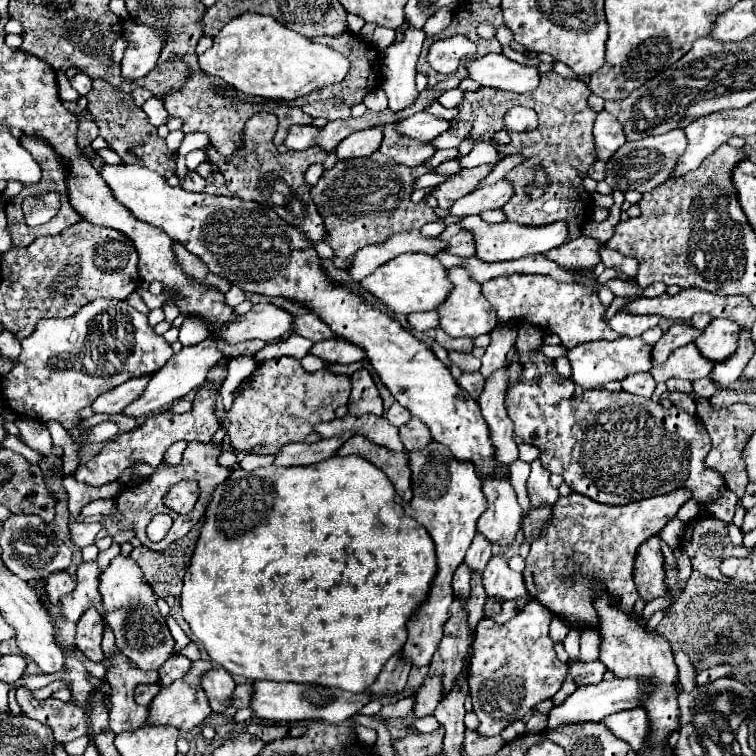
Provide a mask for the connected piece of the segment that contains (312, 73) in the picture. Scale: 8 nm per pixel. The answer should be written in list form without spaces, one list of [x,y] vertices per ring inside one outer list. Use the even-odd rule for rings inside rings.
[[[246,12],[230,20],[214,38],[214,46],[198,56],[200,68],[226,80],[238,92],[262,98],[294,100],[326,84],[340,82],[350,64],[340,52],[316,44],[276,22],[272,16]]]

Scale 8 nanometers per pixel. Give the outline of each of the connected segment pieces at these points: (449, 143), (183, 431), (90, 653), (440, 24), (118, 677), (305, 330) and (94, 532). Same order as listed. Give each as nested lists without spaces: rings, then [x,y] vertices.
[[[456,124],[456,128],[452,128],[452,130],[436,136],[436,140],[430,140],[428,144],[434,146],[436,150],[438,148],[456,148],[462,142],[466,130],[468,130],[468,124]]]
[[[226,358],[220,360],[220,366],[216,370],[212,370],[208,374],[208,380],[206,380],[206,386],[196,392],[196,398],[194,398],[194,408],[192,412],[186,412],[186,414],[176,414],[172,410],[166,410],[166,412],[158,412],[158,414],[152,414],[146,418],[146,422],[142,426],[138,426],[136,430],[132,432],[124,432],[120,434],[116,440],[110,440],[100,452],[98,456],[94,456],[88,464],[80,466],[74,474],[74,478],[78,482],[86,482],[90,486],[102,486],[102,484],[108,484],[112,480],[118,480],[120,472],[124,468],[128,468],[132,462],[136,460],[142,460],[142,462],[148,462],[152,468],[162,460],[164,452],[178,440],[198,440],[198,442],[210,442],[214,432],[220,428],[216,416],[214,416],[214,386],[216,384],[222,384],[224,378],[226,378]]]
[[[94,608],[86,610],[76,622],[76,648],[82,650],[92,662],[104,660],[104,654],[100,648],[102,634],[104,634],[104,626],[102,626],[100,614]]]
[[[440,8],[434,16],[431,16],[423,28],[426,36],[434,36],[445,30],[450,24],[453,13],[448,8]]]
[[[120,650],[110,654],[110,666],[106,668],[106,682],[110,684],[110,728],[114,734],[132,732],[144,724],[146,708],[138,706],[132,698],[132,684],[140,684],[142,678],[158,678],[156,672],[140,672],[132,666]]]
[[[308,312],[308,314],[302,314],[302,316],[296,316],[294,318],[296,322],[296,334],[312,340],[312,342],[320,342],[320,340],[330,340],[330,338],[336,338],[336,334],[328,328],[328,324],[324,324],[314,312]]]
[[[70,514],[70,532],[72,532],[72,538],[78,546],[84,548],[84,546],[94,544],[100,530],[102,530],[100,524],[76,524],[74,516]]]

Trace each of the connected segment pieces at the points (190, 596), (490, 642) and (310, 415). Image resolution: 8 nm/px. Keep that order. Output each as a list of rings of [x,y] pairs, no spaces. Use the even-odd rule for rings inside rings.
[[[332,456],[312,466],[266,466],[252,472],[236,468],[230,474],[228,482],[222,482],[212,494],[212,502],[206,510],[206,524],[200,530],[198,546],[184,576],[180,606],[182,616],[190,624],[194,638],[200,640],[208,656],[230,674],[242,674],[248,680],[320,684],[358,694],[368,690],[388,658],[402,652],[402,646],[406,642],[406,624],[414,616],[414,612],[428,600],[436,572],[438,560],[434,540],[422,524],[406,516],[402,506],[394,502],[392,482],[388,482],[388,476],[380,468],[372,466],[368,460],[360,456]]]
[[[530,600],[514,618],[510,618],[506,624],[496,624],[494,620],[480,620],[476,626],[476,638],[474,638],[474,654],[470,658],[470,698],[474,712],[480,720],[478,732],[482,736],[494,736],[500,734],[510,722],[524,718],[524,714],[536,706],[538,702],[554,696],[562,682],[568,676],[568,664],[560,662],[552,648],[552,638],[548,636],[548,626],[552,622],[552,612],[548,612],[540,602]]]
[[[292,356],[272,358],[254,370],[250,386],[234,400],[230,412],[224,414],[224,428],[228,430],[230,442],[236,450],[274,454],[282,444],[318,442],[320,436],[314,432],[314,426],[318,422],[334,420],[334,410],[338,406],[346,406],[348,396],[348,376],[336,376],[328,370],[308,374]]]

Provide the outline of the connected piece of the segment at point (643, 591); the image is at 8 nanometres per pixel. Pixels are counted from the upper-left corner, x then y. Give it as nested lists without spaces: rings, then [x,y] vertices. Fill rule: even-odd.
[[[652,536],[648,542],[644,542],[636,556],[634,566],[634,582],[640,592],[640,598],[648,604],[654,598],[670,598],[672,592],[666,584],[666,572],[664,572],[664,556],[662,556],[662,538]]]

